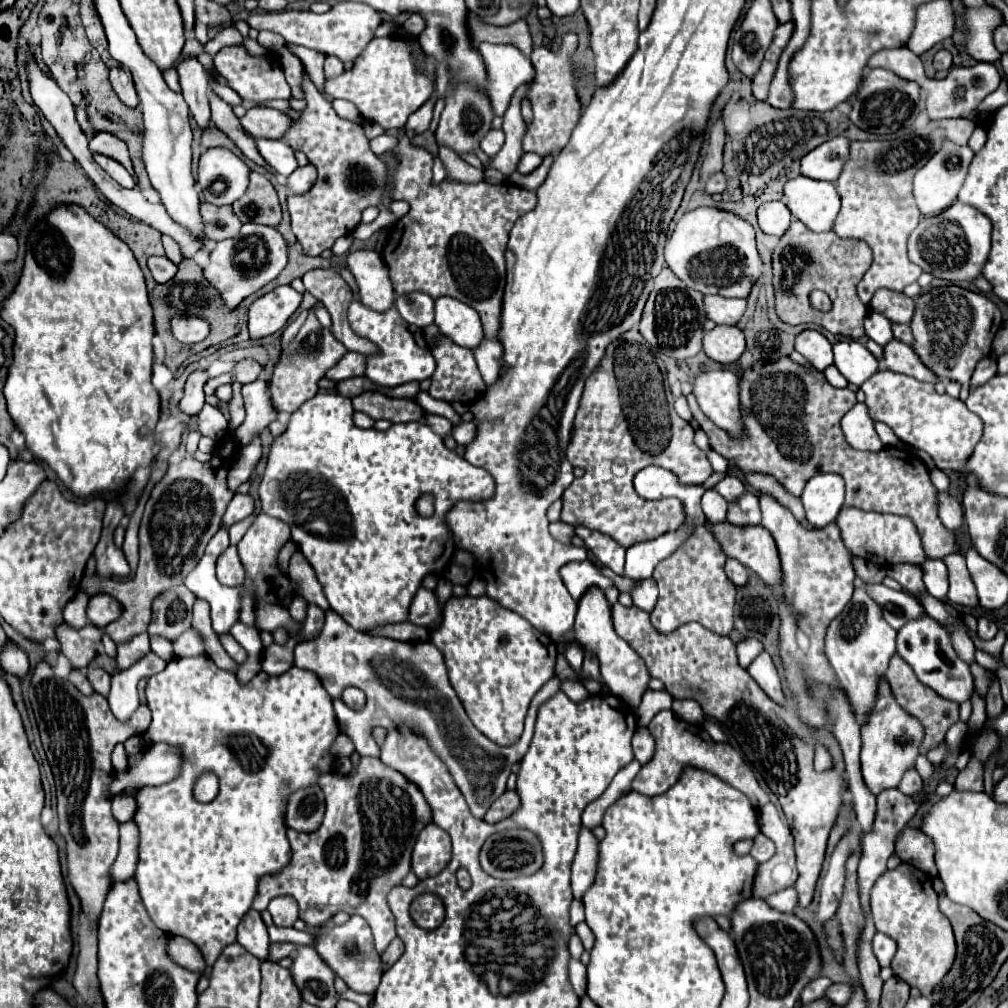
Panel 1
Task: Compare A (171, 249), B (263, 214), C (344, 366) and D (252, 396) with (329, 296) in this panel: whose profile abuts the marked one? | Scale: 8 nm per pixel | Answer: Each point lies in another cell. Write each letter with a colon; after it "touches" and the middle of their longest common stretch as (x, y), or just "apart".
A: apart
B: apart
C: touches (356, 352)
D: apart

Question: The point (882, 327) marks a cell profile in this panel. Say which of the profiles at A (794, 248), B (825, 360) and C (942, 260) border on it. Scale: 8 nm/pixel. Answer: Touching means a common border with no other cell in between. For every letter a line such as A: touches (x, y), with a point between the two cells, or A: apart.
A: touches (863, 322)
B: apart
C: apart

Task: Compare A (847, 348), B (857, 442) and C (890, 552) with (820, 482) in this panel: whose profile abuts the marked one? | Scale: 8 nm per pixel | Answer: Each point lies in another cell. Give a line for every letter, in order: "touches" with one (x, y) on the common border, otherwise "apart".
A: apart
B: apart
C: touches (838, 513)

